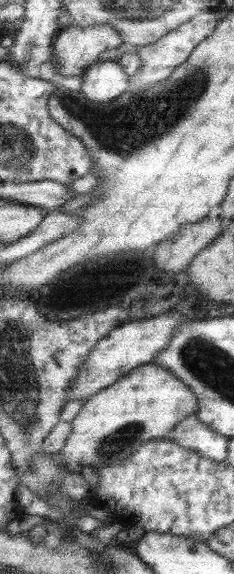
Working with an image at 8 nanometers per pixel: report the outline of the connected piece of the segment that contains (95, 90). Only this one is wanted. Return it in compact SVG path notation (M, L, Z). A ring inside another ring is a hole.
M103 61L94 64L83 78L81 92L98 105L117 99L129 91L130 77L117 61Z

